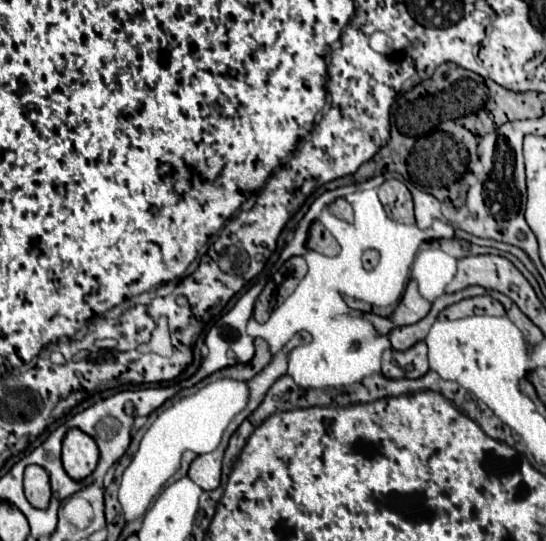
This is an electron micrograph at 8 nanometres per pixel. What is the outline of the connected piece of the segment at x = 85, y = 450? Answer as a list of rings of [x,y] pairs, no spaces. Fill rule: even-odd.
[[[70,429],[62,443],[62,463],[70,479],[86,479],[98,463],[98,445],[80,429]]]

